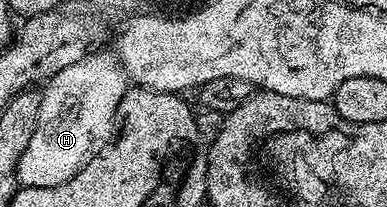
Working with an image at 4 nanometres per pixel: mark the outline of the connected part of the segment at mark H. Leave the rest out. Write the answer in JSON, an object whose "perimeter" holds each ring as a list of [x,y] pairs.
{"perimeter":[[[94,51],[75,66],[50,76],[41,92],[41,109],[35,134],[19,158],[17,183],[22,188],[59,186],[114,139],[117,111],[127,91],[127,77],[116,55]]]}

